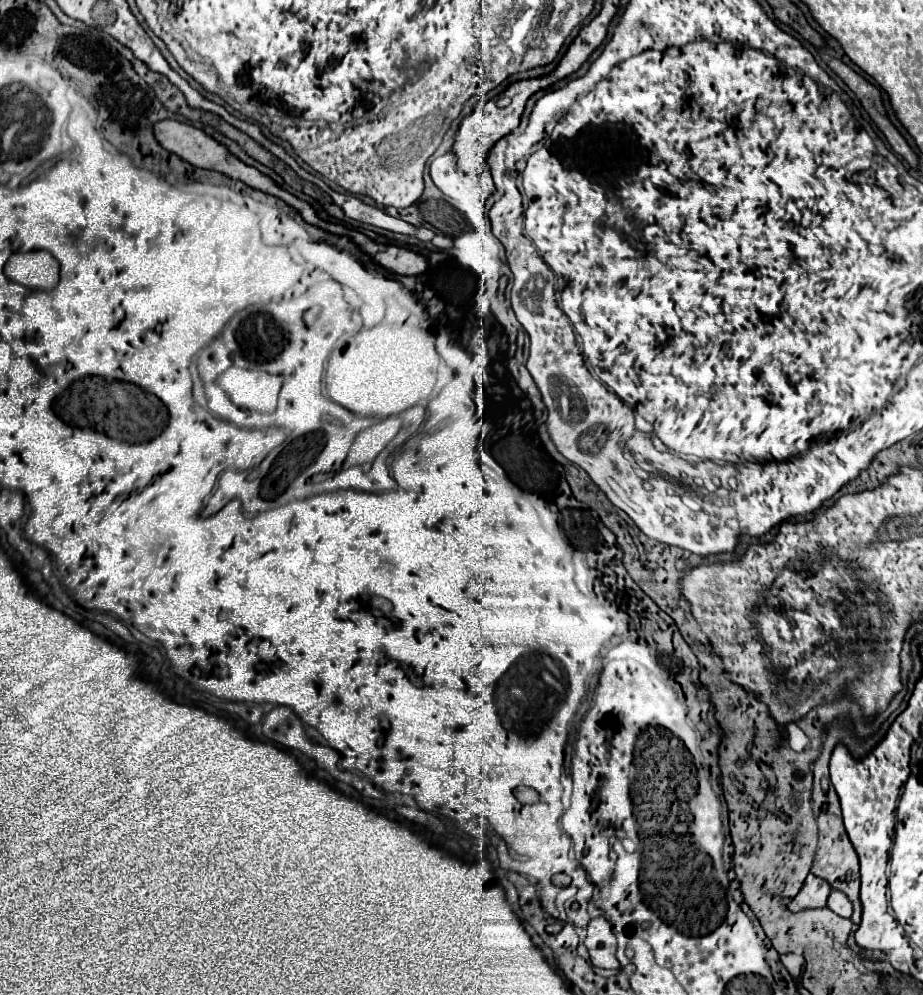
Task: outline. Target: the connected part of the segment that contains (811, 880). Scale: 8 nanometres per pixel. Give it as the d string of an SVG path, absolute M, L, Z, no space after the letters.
M808 874L798 896L788 904L788 908L792 912L800 912L806 908L822 908L822 906L826 906L828 894L830 894L830 884L826 884L826 880L814 876L814 874Z

